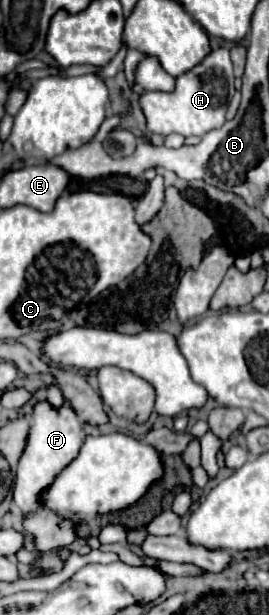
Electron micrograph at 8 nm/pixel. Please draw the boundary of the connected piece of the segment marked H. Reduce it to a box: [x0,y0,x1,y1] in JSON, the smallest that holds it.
[138,51,234,137]

